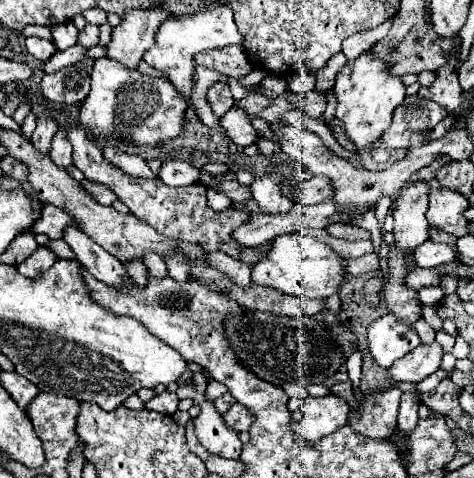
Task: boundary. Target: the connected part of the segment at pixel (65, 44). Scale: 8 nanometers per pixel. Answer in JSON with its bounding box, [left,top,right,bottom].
[52,22,78,50]

